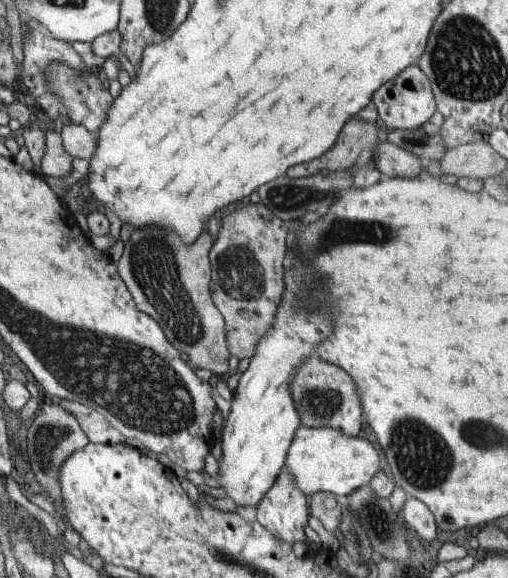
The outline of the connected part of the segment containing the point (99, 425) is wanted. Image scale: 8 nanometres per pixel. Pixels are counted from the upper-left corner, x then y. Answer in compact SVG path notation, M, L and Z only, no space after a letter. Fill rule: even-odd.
M69 399L61 400L58 405L61 406L61 409L67 409L69 413L76 416L87 433L88 439L93 443L118 444L126 441L126 437L98 411Z

